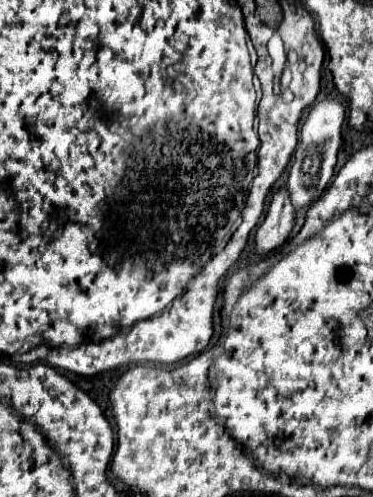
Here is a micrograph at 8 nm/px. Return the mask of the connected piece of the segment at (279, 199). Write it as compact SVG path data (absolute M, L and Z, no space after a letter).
M280 189L280 193L276 193L272 197L266 219L262 221L262 225L256 231L256 239L254 239L256 253L266 255L272 249L280 247L288 239L292 227L294 227L294 207L290 203L288 191Z

